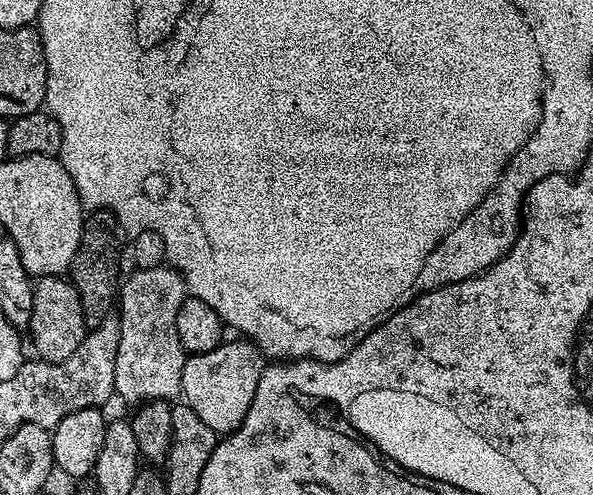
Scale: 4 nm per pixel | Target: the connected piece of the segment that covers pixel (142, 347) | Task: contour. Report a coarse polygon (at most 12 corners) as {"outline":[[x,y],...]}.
{"outline":[[168,264],[119,286],[115,394],[173,400],[187,297]]}

